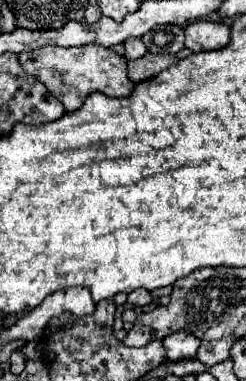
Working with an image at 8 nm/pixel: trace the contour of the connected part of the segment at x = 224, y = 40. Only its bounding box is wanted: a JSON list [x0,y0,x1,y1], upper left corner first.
[184,20,230,52]

